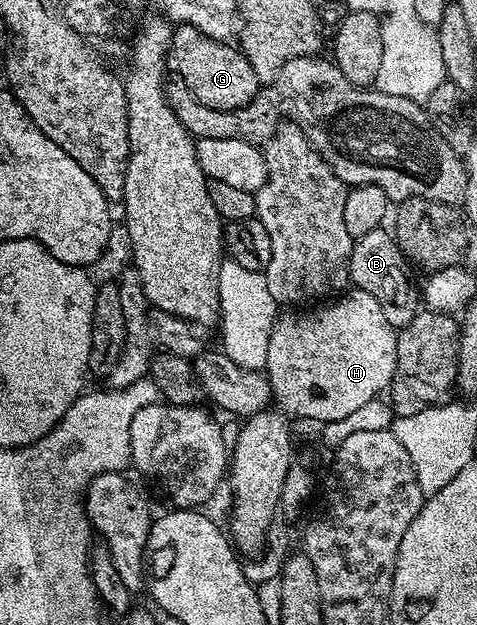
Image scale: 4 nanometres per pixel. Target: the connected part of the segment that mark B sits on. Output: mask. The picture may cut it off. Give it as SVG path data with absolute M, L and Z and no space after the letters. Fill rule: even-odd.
M385 228L367 232L367 236L359 236L349 253L350 283L356 289L369 292L376 298L388 323L396 328L411 324L419 309L419 290L409 283L408 269L410 267L407 265L402 243Z

